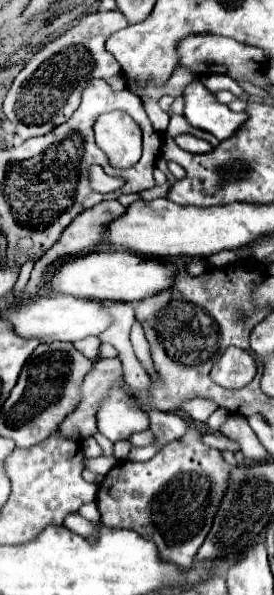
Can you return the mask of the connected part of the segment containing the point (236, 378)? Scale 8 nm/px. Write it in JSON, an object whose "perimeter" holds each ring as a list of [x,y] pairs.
{"perimeter":[[[238,347],[226,349],[226,353],[210,371],[210,377],[226,389],[242,389],[254,379],[254,375],[256,375],[254,359],[250,357],[248,351],[242,351]]]}

